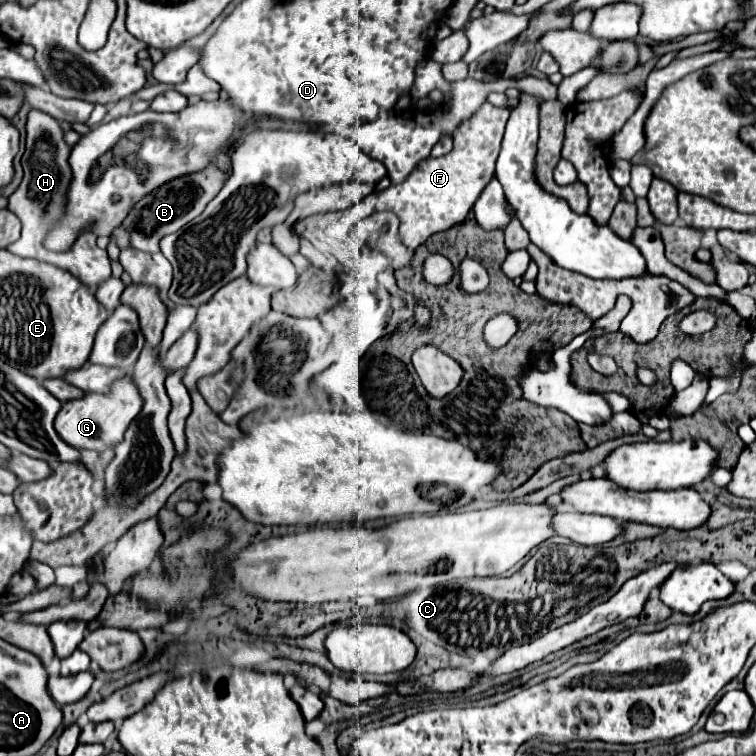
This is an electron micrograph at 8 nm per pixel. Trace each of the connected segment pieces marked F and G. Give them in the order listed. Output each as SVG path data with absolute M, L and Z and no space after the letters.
M484 103L470 119L462 121L456 127L452 135L454 149L450 153L442 157L428 157L420 161L416 165L416 171L412 171L402 183L390 185L384 191L376 191L346 211L324 215L326 223L312 225L314 233L320 233L322 227L322 231L326 233L340 233L338 237L344 237L346 241L350 229L344 227L354 227L358 221L372 215L374 211L392 211L400 219L400 243L408 249L416 249L430 235L462 223L468 211L474 207L476 199L480 197L480 191L488 185L494 175L494 165L500 153L508 115L508 109Z
M126 375L124 379L116 381L116 385L112 385L112 391L108 395L86 393L82 399L64 403L54 419L54 427L60 439L70 447L94 449L102 453L106 447L120 443L130 421L140 413L140 407L142 407L142 397L138 395L130 375Z

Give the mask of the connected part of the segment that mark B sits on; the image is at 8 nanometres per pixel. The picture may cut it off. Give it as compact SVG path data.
M210 165L198 175L184 175L180 179L174 179L172 183L166 183L164 187L158 187L156 191L152 191L152 195L146 195L140 203L136 203L132 213L122 223L130 233L132 247L146 251L146 253L158 253L160 239L164 235L176 233L186 223L190 223L194 217L198 217L206 209L208 201L216 197L216 191L220 191L226 179L228 177L216 165Z

